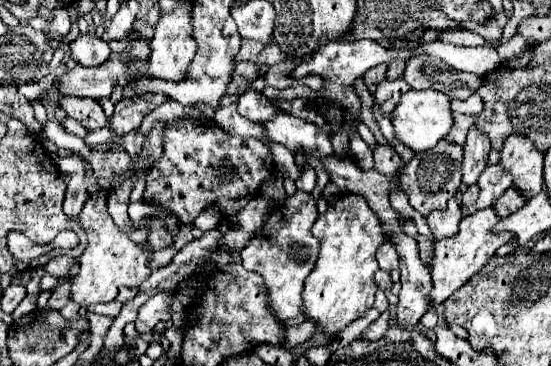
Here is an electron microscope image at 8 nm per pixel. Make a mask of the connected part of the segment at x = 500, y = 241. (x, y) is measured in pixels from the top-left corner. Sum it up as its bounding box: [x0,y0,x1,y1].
[430,209,512,305]

